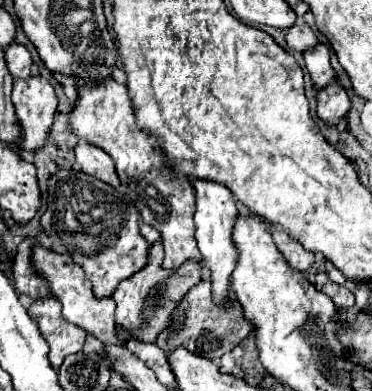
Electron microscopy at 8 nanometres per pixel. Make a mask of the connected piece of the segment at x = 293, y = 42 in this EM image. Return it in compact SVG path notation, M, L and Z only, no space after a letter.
M298 20L286 34L286 42L292 50L298 50L298 52L304 52L312 46L318 44L316 40L316 34L312 32L312 28L304 22L304 20Z

